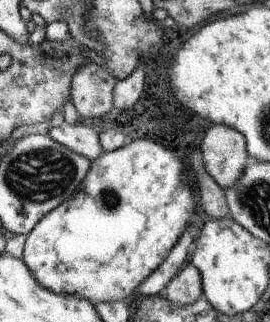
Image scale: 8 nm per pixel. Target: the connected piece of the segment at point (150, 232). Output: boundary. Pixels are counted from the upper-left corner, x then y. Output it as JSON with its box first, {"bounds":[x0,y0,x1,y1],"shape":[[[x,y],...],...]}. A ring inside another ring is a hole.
{"bounds":[22,139,195,304],"shape":[[[136,139],[128,141],[128,143],[112,152],[104,152],[92,162],[92,169],[89,171],[85,181],[80,185],[75,195],[69,197],[59,207],[52,209],[35,228],[26,235],[22,260],[32,272],[32,276],[36,278],[37,283],[45,289],[51,290],[56,294],[69,294],[78,298],[85,298],[93,304],[99,302],[123,302],[131,293],[137,291],[140,285],[156,271],[157,268],[167,259],[169,252],[175,247],[180,237],[186,230],[187,223],[191,221],[193,209],[195,209],[195,201],[193,201],[193,193],[191,193],[192,177],[187,177],[187,173],[183,171],[181,161],[173,155],[173,151],[165,149],[163,145],[156,144],[152,139]]]}

